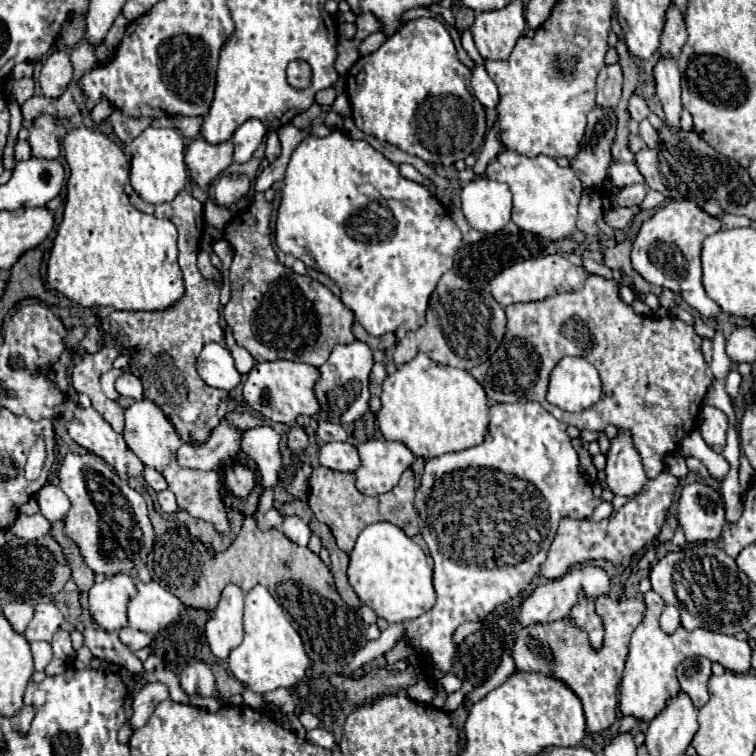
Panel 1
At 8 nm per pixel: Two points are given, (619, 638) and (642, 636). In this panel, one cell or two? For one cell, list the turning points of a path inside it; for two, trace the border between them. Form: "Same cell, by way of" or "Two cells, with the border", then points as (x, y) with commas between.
Two cells, with the border (618, 707), (620, 684), (623, 678), (624, 666), (629, 654), (631, 635), (645, 618), (645, 602), (640, 597)

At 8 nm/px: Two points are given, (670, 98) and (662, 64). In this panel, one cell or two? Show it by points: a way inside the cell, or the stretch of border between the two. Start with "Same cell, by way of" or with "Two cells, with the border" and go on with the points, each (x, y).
Same cell, by way of (667, 90)

